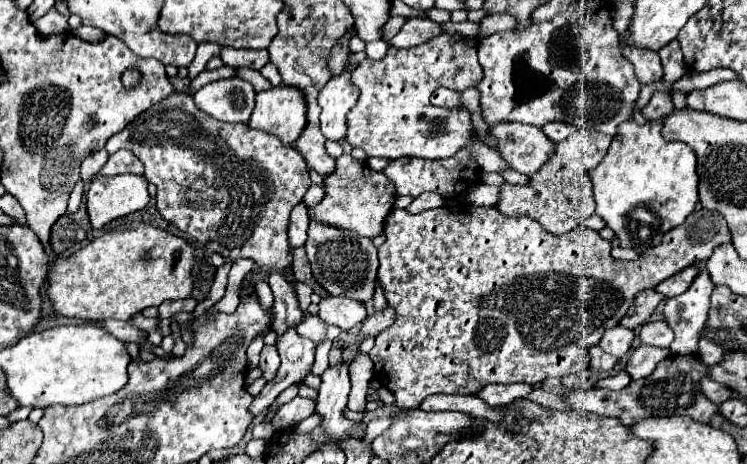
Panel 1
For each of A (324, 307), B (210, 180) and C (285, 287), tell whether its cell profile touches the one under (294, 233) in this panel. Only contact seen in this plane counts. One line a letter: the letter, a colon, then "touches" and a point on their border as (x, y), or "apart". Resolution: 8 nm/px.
A: apart
B: touches (288, 224)
C: apart

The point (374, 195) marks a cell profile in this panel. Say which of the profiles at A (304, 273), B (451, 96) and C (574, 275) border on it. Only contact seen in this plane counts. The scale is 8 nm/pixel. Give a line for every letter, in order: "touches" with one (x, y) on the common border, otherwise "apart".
A: apart
B: apart
C: touches (385, 219)

